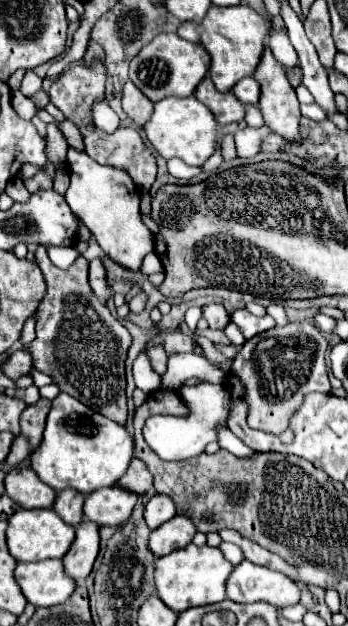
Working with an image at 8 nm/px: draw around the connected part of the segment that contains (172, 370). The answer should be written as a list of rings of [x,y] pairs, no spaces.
[[[194,352],[188,354],[174,354],[168,358],[168,368],[162,374],[160,388],[162,390],[176,390],[184,384],[186,378],[200,378],[213,384],[224,384],[228,372],[216,368],[208,362],[206,356],[198,356]]]

